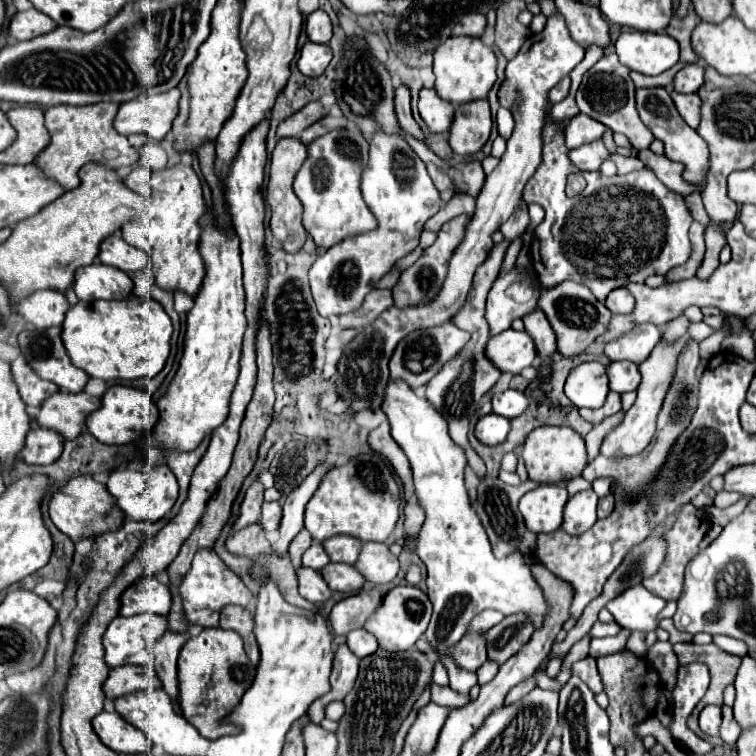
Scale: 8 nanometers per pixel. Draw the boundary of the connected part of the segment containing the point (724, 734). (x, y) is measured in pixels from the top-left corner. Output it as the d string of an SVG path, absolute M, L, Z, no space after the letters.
M722 706L722 726L720 726L720 738L726 746L734 746L738 736L740 736L742 728L738 726L738 722L732 716L732 708L730 706Z

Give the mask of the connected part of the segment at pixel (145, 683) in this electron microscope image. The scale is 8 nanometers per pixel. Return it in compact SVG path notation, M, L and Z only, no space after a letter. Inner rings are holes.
M152 666L112 668L108 680L104 682L104 694L108 700L116 700L120 696L146 690L146 688L160 688L160 678L156 676Z

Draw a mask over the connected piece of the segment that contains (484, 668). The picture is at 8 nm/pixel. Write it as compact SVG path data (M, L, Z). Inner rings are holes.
M484 662L480 668L478 668L478 684L480 686L484 686L484 684L488 684L494 676L496 676L496 672L498 672L498 664L496 662Z

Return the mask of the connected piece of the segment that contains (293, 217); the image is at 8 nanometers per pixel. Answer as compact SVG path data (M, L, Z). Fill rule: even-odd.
M280 138L274 148L274 160L270 158L270 178L266 186L266 202L270 204L270 210L272 210L270 230L274 238L282 240L282 248L286 252L298 252L298 248L304 246L308 236L306 228L302 226L302 204L292 190L292 180L304 160L306 160L306 146L298 138Z

